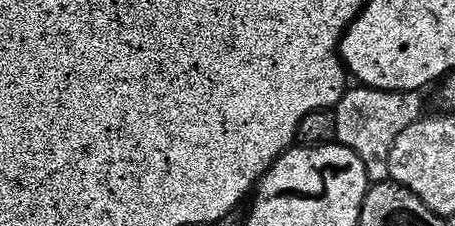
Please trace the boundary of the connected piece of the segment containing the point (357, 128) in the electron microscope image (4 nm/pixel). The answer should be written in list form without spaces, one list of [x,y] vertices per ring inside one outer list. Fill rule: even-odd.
[[[372,86],[348,87],[333,107],[336,116],[336,141],[351,148],[360,160],[370,183],[389,178],[389,158],[395,137],[422,115],[422,93],[416,90],[383,90]]]

